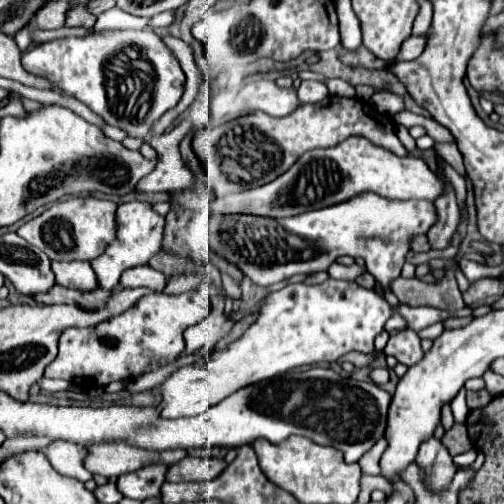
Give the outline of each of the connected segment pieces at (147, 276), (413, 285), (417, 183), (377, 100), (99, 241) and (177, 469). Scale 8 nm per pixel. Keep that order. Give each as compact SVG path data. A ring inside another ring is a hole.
M139 265L123 271L121 275L121 287L149 287L153 291L161 291L165 285L165 275L151 265Z
M445 269L447 275L441 281L435 283L423 283L417 279L401 279L397 277L391 281L389 289L395 293L399 303L419 307L419 305L431 305L437 309L447 311L459 311L465 307L461 291L457 287L457 281L453 277L451 269Z
M353 135L353 137L347 137L341 145L303 153L295 161L295 165L291 165L289 171L285 171L275 181L249 191L239 191L239 193L215 199L211 207L215 213L223 213L223 215L245 213L245 215L281 219L281 217L293 217L305 211L337 205L363 191L373 191L387 199L435 201L435 197L443 193L441 187L443 183L425 165L423 159L417 159L413 155L397 157L395 153L387 151L385 147L373 145L369 139L361 135Z
M385 91L373 93L371 105L373 105L379 113L389 113L389 115L395 115L395 113L403 111L403 101L401 101L397 95L385 93Z
M75 197L63 203L55 203L47 211L43 211L39 217L27 221L17 229L17 233L27 239L31 245L39 247L43 253L47 253L49 259L55 261L91 261L103 253L103 249L115 239L115 211L117 203L107 199L95 199L95 197Z
M183 457L181 461L169 465L167 481L209 481L215 479L221 469L225 469L225 461L221 459L201 459L201 457Z

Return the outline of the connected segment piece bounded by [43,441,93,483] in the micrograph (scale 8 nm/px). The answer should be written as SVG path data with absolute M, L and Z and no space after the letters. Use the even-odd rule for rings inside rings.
M57 441L57 443L49 445L47 449L43 449L43 453L49 457L51 465L61 475L75 477L75 479L79 479L83 483L93 479L93 475L83 467L83 457L85 457L87 451L81 445L67 443L67 441Z

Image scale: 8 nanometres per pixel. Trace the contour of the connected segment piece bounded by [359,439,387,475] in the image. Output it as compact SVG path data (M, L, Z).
M379 439L379 441L359 459L361 471L367 473L367 475L379 475L379 459L381 459L381 455L383 455L385 449L387 449L387 441L385 441L385 439Z

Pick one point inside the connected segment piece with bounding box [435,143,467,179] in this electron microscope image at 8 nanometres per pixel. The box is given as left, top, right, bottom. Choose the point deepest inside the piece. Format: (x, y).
(449, 152)

